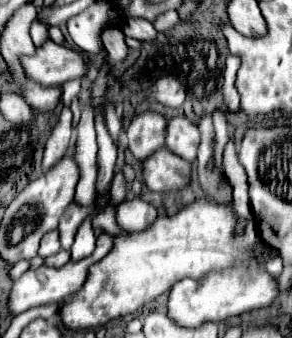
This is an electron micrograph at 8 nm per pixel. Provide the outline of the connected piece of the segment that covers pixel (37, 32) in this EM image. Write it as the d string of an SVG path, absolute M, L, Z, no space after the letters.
M33 21L33 25L31 25L31 37L33 37L35 47L41 47L49 39L49 25L45 25L41 21Z

